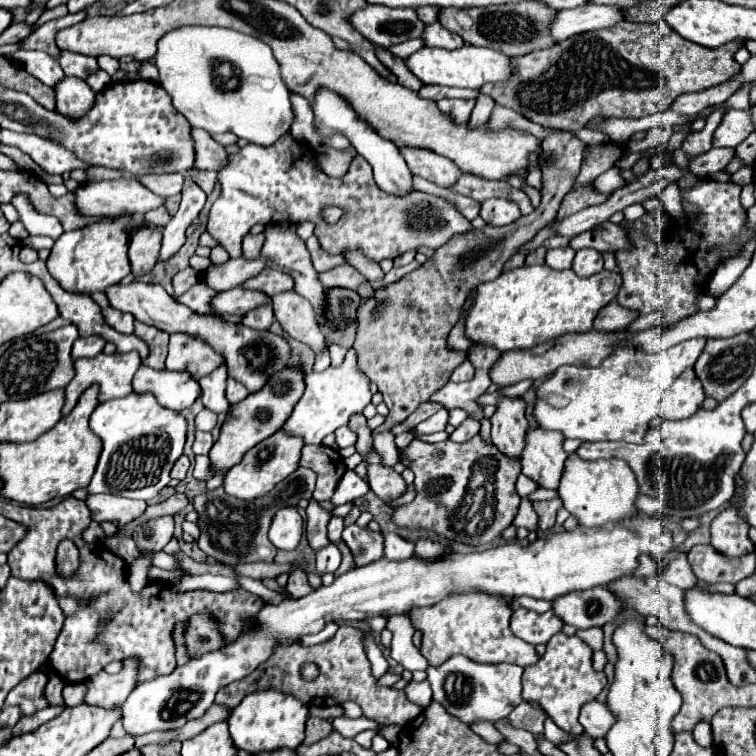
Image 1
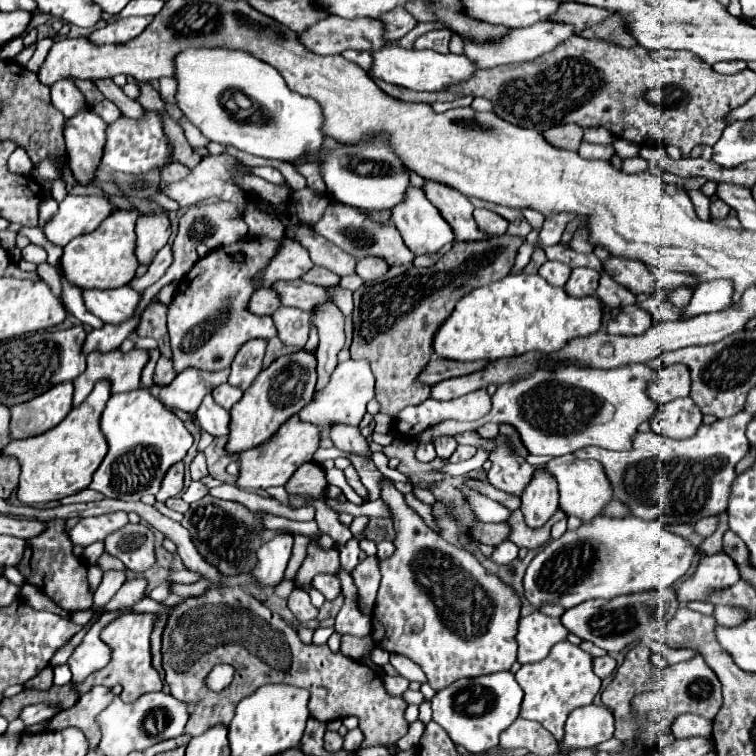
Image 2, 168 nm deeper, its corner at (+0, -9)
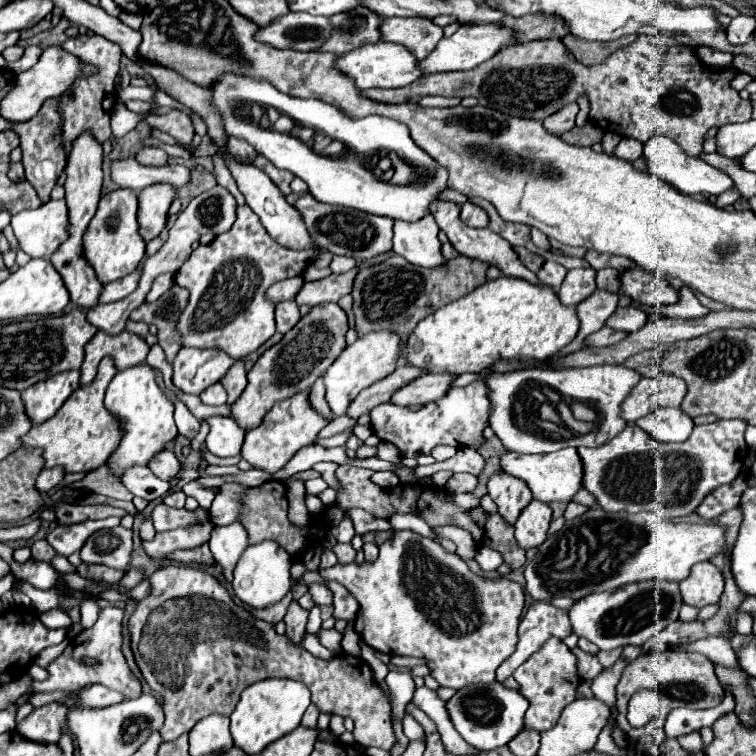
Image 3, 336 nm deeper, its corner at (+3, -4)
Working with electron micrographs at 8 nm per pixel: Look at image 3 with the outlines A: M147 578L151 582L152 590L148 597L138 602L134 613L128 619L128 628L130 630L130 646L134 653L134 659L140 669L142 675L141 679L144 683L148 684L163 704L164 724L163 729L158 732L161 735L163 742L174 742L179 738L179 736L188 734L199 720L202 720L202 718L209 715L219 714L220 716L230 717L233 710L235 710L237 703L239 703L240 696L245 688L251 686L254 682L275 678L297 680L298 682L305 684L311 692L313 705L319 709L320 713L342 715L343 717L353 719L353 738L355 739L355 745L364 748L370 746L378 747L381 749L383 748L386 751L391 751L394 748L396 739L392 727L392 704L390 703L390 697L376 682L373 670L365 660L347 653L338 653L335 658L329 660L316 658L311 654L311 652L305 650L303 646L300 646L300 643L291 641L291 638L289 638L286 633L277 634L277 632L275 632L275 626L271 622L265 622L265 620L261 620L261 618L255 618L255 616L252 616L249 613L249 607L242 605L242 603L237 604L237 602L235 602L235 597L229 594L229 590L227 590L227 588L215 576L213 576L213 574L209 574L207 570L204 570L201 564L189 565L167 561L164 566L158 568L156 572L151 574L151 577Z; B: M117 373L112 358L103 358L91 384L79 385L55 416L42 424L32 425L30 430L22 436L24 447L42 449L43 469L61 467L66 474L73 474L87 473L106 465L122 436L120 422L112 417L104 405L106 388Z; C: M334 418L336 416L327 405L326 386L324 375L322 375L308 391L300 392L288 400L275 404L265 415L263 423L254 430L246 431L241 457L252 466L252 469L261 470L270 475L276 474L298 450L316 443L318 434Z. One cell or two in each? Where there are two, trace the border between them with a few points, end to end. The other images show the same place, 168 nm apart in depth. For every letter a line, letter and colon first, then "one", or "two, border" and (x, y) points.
A: one
B: one
C: two, border (308, 391), (308, 403), (328, 421)

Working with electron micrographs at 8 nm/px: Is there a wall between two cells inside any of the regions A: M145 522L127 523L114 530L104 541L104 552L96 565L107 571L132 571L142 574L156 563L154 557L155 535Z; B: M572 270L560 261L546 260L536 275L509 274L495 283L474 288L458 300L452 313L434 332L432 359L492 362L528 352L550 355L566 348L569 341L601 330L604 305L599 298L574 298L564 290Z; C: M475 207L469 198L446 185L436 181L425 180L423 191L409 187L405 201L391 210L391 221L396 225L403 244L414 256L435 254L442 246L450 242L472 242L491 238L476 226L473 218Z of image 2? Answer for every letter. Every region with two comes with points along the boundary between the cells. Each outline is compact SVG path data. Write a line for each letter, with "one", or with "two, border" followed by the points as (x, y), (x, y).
A: two, border (105, 553), (108, 552), (115, 556), (126, 569)
B: two, border (538, 274), (553, 286), (563, 288)
C: two, border (423, 191), (426, 198), (450, 227), (454, 241)

